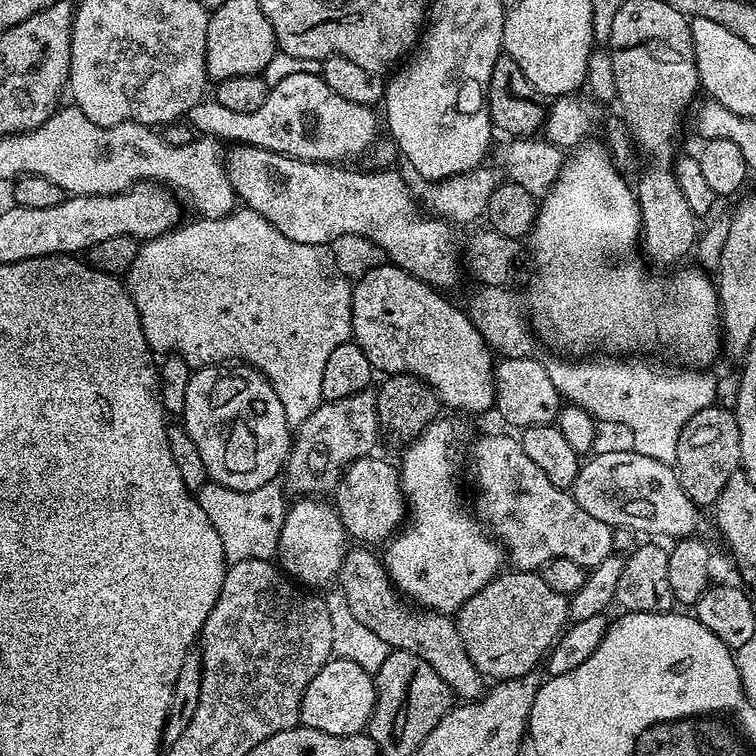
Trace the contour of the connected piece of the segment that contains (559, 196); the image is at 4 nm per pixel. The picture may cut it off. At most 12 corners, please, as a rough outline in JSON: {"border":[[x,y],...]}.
{"border":[[603,143],[536,209],[526,308],[556,348],[722,352],[699,267],[644,269]]}

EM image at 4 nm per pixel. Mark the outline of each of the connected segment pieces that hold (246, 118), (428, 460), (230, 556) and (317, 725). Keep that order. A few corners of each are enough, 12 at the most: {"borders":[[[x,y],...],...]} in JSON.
{"borders":[[[290,74],[258,110],[205,98],[200,136],[317,162],[377,143],[371,107]],[[433,420],[398,460],[396,591],[455,614],[506,553],[460,493],[468,428]],[[276,480],[196,494],[225,561],[277,553],[288,505]],[[333,658],[302,694],[300,724],[326,734],[367,729],[373,673]]]}

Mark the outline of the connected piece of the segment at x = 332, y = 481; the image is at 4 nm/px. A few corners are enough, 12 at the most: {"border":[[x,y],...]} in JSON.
{"border":[[375,391],[324,400],[295,429],[282,480],[331,493],[381,439]]}

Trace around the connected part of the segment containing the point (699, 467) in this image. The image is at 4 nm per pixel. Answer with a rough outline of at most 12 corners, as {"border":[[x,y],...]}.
{"border":[[698,410],[678,435],[676,477],[715,505],[741,471],[735,411]]}

